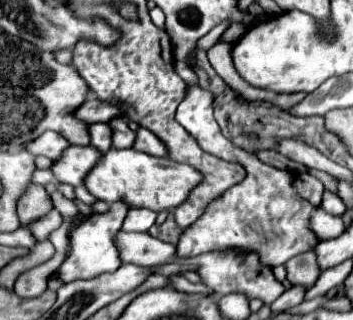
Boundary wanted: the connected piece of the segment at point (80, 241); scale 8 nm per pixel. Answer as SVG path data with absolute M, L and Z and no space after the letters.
M115 202L109 212L105 214L91 214L91 216L85 216L85 214L77 214L71 224L69 224L69 244L71 244L71 250L65 258L65 262L55 270L55 274L63 280L63 282L73 282L73 280L87 280L87 278L97 278L105 272L115 272L121 268L121 256L119 256L119 250L117 250L117 244L113 242L113 238L117 238L117 232L121 230L121 224L123 224L123 218L127 214L127 204L123 202Z

